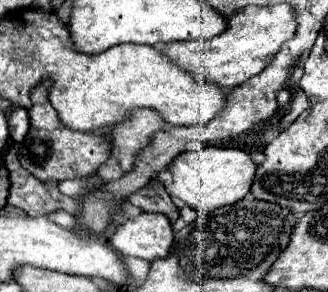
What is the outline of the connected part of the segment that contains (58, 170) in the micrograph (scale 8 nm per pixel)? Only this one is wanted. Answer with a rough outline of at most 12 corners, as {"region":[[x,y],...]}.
{"region":[[31,92],[29,132],[17,156],[39,180],[87,178],[109,158],[101,134],[65,128]]}

